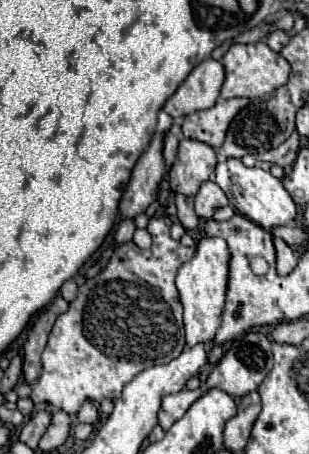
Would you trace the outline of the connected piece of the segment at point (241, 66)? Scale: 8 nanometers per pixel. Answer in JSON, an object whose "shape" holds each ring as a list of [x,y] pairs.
{"shape":[[[265,42],[255,44],[231,44],[225,52],[221,64],[225,66],[225,82],[221,88],[221,98],[251,98],[259,100],[273,94],[279,86],[289,80],[289,64],[281,58],[281,54],[271,52]]]}

